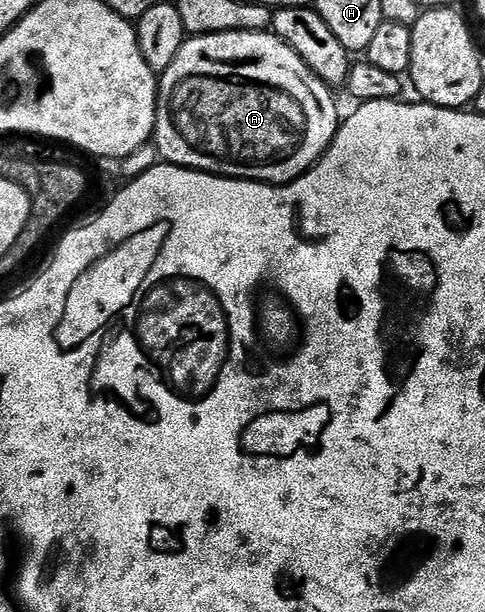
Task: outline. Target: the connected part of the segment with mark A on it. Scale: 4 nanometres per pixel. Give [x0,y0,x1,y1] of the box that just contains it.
[154,31,342,185]

